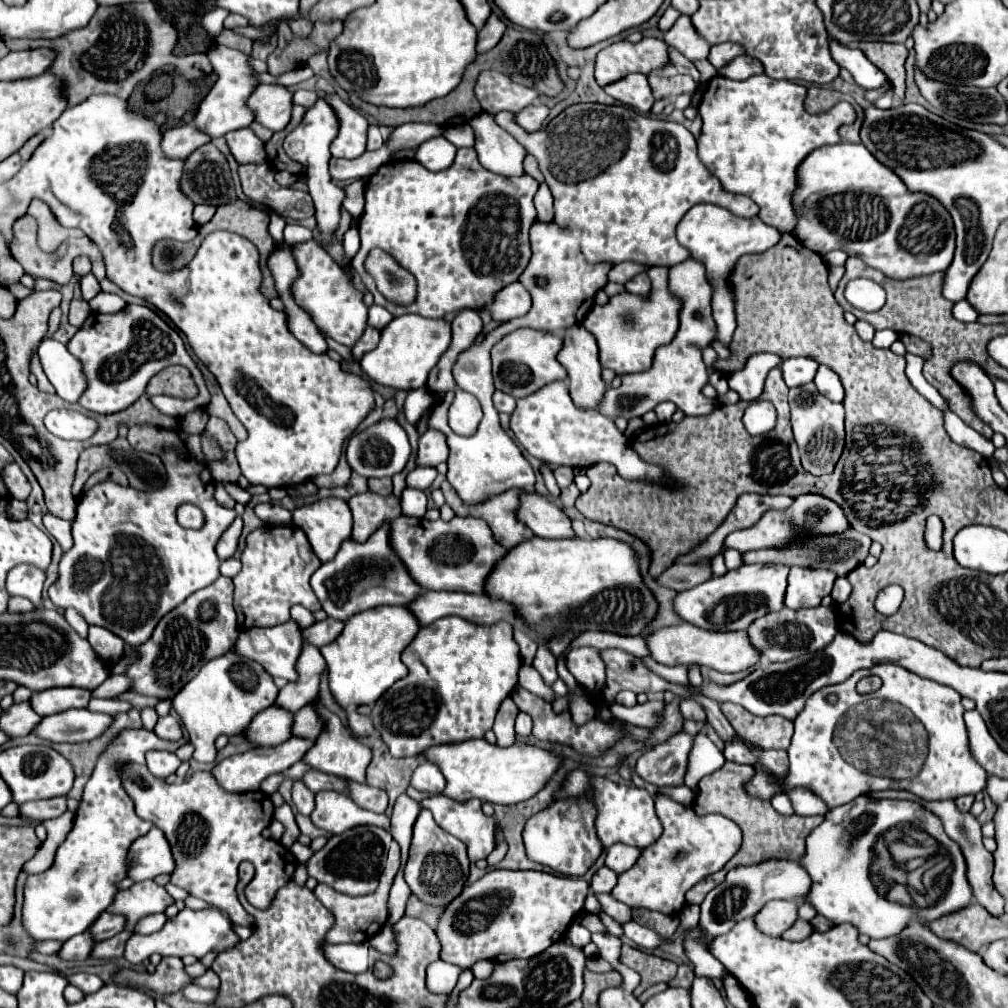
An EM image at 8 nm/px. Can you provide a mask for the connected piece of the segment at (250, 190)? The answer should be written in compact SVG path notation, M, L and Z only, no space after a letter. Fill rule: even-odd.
M269 163L261 165L241 165L239 177L243 193L259 205L271 207L281 217L289 219L307 219L315 215L313 199L307 191L297 191L289 187L281 187L273 179L275 169Z

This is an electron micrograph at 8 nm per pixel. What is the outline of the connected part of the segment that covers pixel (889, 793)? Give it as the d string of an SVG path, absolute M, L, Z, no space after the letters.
M887 790L871 792L868 793L867 796L875 799L913 799L913 801L923 803L925 809L933 811L933 813L943 821L945 833L947 833L953 841L957 841L957 843L961 845L961 849L963 849L963 855L965 855L965 859L967 859L967 879L969 879L969 883L971 883L971 887L973 887L975 899L979 899L979 903L981 903L987 911L991 911L991 915L995 915L995 917L1003 915L1003 903L1005 903L1005 901L1003 901L1003 897L997 893L997 889L993 887L993 881L991 881L991 875L993 875L993 855L983 847L983 841L981 841L981 825L977 823L977 819L975 819L971 813L959 813L953 801L927 803L927 801L923 801L923 799L919 799L919 797L913 797L911 792L908 791Z

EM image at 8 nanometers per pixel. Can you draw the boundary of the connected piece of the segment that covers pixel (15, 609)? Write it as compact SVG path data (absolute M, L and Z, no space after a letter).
M11 597L9 599L9 613L27 613L27 611L33 611L33 605L29 603L29 599L23 599L23 597Z

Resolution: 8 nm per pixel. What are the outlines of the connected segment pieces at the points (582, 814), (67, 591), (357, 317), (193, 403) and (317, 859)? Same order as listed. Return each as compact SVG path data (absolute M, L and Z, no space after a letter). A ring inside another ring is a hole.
M567 799L551 803L547 809L533 815L523 829L527 857L551 867L555 873L581 877L603 851L603 845L595 833L593 819L595 807L587 799Z
M175 451L163 453L163 463L167 467L167 485L163 489L143 493L133 487L121 487L113 481L95 485L79 501L77 517L73 521L75 545L63 553L59 563L59 577L49 587L49 599L59 609L77 609L89 625L99 625L119 635L129 645L145 643L159 619L173 607L185 601L193 591L211 585L219 577L219 557L215 545L221 533L233 523L237 514L234 509L219 505L214 498L215 480L208 467L195 463L193 459L181 461ZM183 503L193 503L203 509L205 525L201 529L183 529L177 523L175 511Z
M313 239L293 245L293 257L297 261L299 277L291 285L291 295L295 303L313 317L313 323L321 331L323 337L331 337L341 345L353 347L359 335L365 331L365 305L363 295L349 283L347 275L335 265L331 255Z
M127 305L123 311L113 315L91 313L81 325L81 329L67 343L67 349L73 357L79 359L87 379L87 391L83 391L79 399L79 405L87 411L99 415L125 411L145 393L149 379L169 365L183 365L191 371L199 387L199 397L189 401L179 401L173 397L153 397L153 407L157 411L175 419L183 419L197 409L205 409L207 401L211 401L203 373L189 357L179 333L145 305Z
M371 825L355 827L341 835L333 835L327 839L325 847L319 849L317 853L313 853L313 857L305 863L307 875L345 895L353 895L353 897L369 895L379 885L381 857L385 853L385 845L389 847L391 839L393 837L385 829L371 827Z

